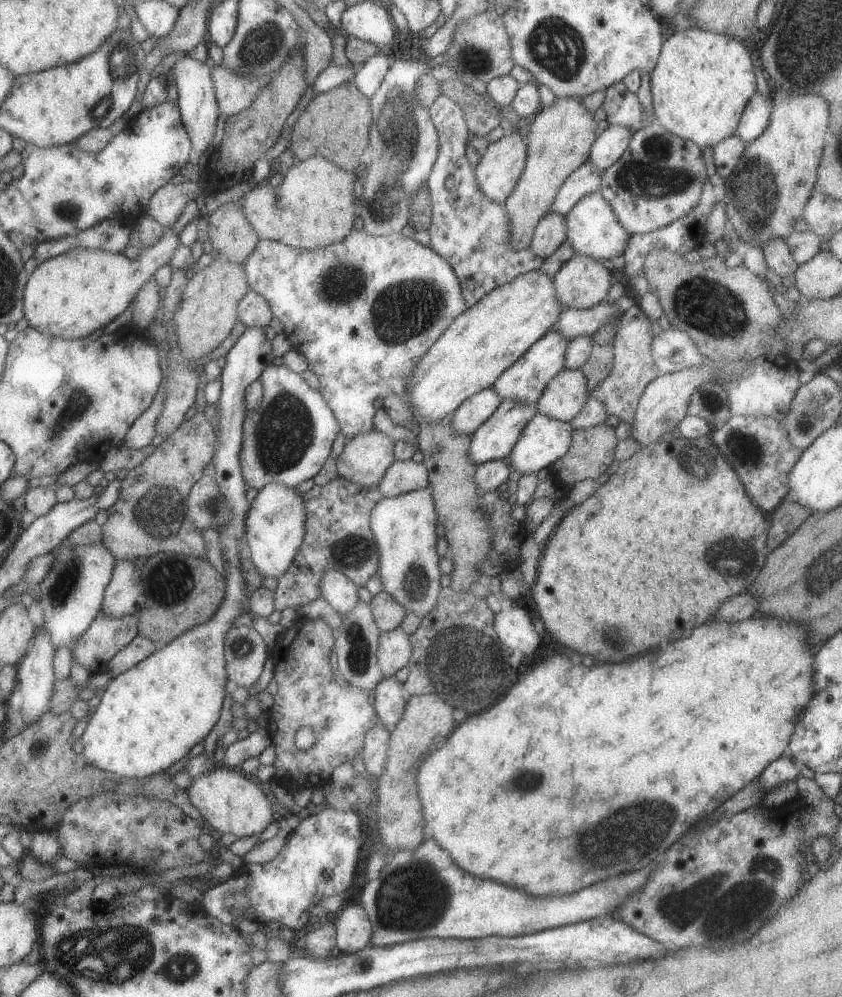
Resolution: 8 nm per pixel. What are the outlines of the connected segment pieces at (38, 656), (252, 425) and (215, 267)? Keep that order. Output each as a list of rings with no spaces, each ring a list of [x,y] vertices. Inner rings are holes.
[[[44,622],[42,626],[38,627],[36,636],[33,637],[28,656],[25,657],[23,662],[18,666],[18,690],[23,690],[23,696],[25,696],[25,704],[23,704],[25,713],[23,712],[22,714],[25,714],[24,720],[27,725],[32,725],[35,721],[38,721],[43,714],[51,710],[57,679],[56,668],[54,667],[56,649],[52,634]]]
[[[273,361],[271,364],[267,364],[266,367],[261,371],[258,376],[262,386],[262,399],[260,405],[255,411],[251,411],[244,416],[242,420],[242,441],[241,448],[238,454],[238,461],[241,471],[241,476],[244,478],[244,483],[248,489],[255,490],[257,492],[259,489],[263,489],[265,485],[269,483],[281,483],[283,486],[295,487],[300,482],[312,478],[319,472],[323,462],[327,456],[329,456],[329,451],[331,450],[331,444],[335,440],[335,435],[340,432],[340,428],[336,418],[333,416],[331,410],[327,406],[325,400],[321,396],[319,391],[311,389],[307,382],[301,377],[299,373],[291,371],[286,365],[282,365],[279,361]]]
[[[215,257],[214,260],[190,274],[190,281],[183,293],[178,310],[174,312],[173,322],[176,324],[178,348],[187,360],[195,360],[209,356],[215,348],[219,348],[225,342],[225,336],[231,332],[233,324],[237,322],[237,300],[248,292],[247,275],[242,264],[235,264],[227,259]]]

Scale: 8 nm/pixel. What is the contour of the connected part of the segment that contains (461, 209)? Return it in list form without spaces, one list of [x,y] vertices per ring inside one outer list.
[[[437,95],[428,108],[431,122],[437,131],[438,153],[426,183],[430,196],[430,225],[428,228],[430,247],[435,254],[444,258],[453,269],[459,279],[461,292],[465,304],[473,306],[484,294],[498,286],[512,281],[518,274],[523,274],[533,269],[539,269],[544,261],[543,257],[537,256],[531,249],[525,248],[520,251],[512,251],[508,245],[508,218],[502,205],[491,202],[478,189],[474,177],[474,167],[469,165],[465,157],[468,128],[464,119],[463,111],[447,95]]]

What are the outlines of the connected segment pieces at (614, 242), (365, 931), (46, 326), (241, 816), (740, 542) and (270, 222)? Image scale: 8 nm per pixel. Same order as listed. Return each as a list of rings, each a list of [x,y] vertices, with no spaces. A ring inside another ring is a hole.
[[[589,193],[580,198],[573,208],[564,214],[566,222],[566,239],[569,241],[574,254],[585,255],[601,260],[619,256],[628,245],[629,233],[617,220],[616,214],[601,193]]]
[[[342,906],[334,918],[336,947],[340,954],[356,953],[370,944],[372,926],[361,906]]]
[[[171,228],[164,229],[164,235],[150,249],[140,249],[139,256],[130,260],[127,256],[104,250],[76,248],[72,251],[50,258],[38,265],[30,274],[25,289],[26,319],[30,326],[40,330],[43,334],[64,339],[82,339],[91,336],[95,330],[105,328],[111,324],[119,314],[123,314],[129,304],[134,302],[141,287],[156,272],[172,262],[177,249],[182,245],[183,237],[171,232]]]
[[[217,766],[211,772],[199,775],[187,790],[191,802],[208,820],[207,828],[217,829],[223,834],[229,832],[239,839],[261,832],[265,834],[265,828],[271,822],[269,800],[253,781],[239,769]]]
[[[676,434],[669,443],[659,440],[648,447],[636,450],[627,460],[615,463],[612,470],[600,480],[597,491],[581,504],[568,508],[542,548],[536,568],[536,579],[531,585],[531,596],[544,629],[559,644],[569,648],[573,654],[583,656],[589,654],[596,664],[623,662],[655,646],[662,646],[667,640],[685,637],[685,630],[691,630],[699,624],[713,620],[719,604],[729,596],[743,592],[763,568],[765,554],[769,551],[766,548],[767,529],[768,515],[750,499],[737,473],[723,458],[709,435],[693,440]]]
[[[310,155],[307,160],[293,162],[288,168],[282,182],[276,188],[271,185],[259,184],[247,191],[241,198],[240,209],[253,227],[259,239],[279,241],[300,249],[316,249],[336,242],[341,242],[353,229],[353,220],[356,214],[354,206],[357,200],[353,192],[353,171],[339,168],[326,158],[319,155]]]

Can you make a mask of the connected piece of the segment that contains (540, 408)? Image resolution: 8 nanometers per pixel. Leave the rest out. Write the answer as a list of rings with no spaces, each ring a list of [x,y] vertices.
[[[563,368],[547,383],[537,399],[536,412],[570,422],[588,398],[586,378],[582,370]]]

